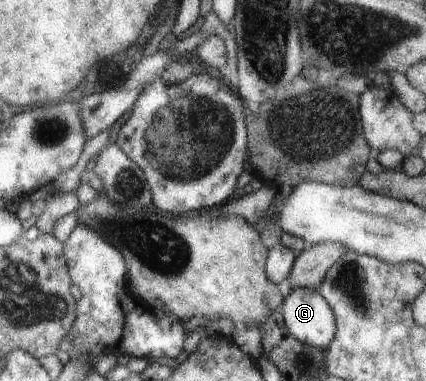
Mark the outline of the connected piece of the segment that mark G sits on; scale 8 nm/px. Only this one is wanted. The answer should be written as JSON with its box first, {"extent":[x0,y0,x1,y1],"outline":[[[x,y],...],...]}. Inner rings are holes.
{"extent":[280,288,335,351],"outline":[[[293,288],[280,306],[283,324],[295,340],[321,351],[335,334],[335,318],[331,308],[316,290]]]}

